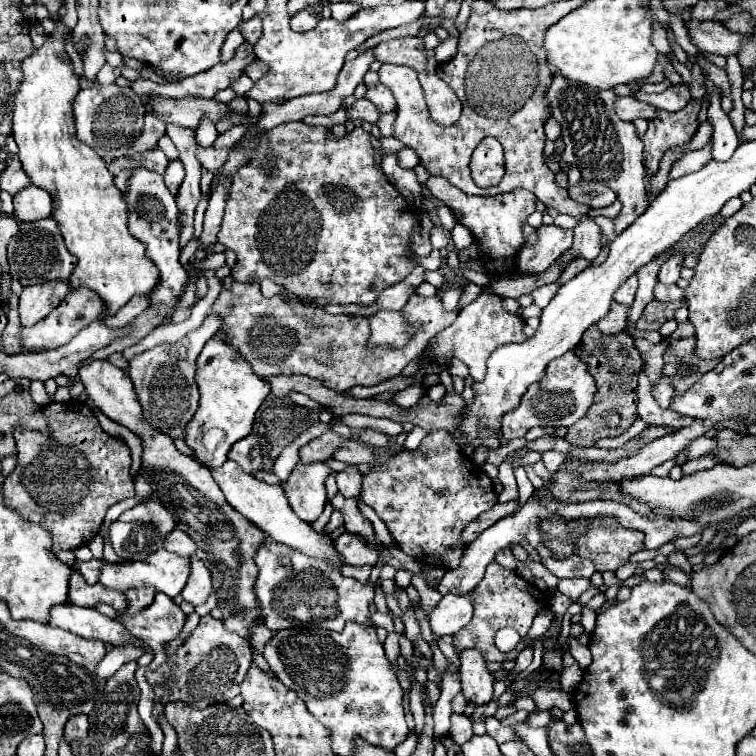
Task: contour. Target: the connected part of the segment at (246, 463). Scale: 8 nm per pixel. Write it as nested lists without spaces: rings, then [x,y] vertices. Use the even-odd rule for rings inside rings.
[[[251,433],[249,437],[237,441],[231,447],[229,459],[239,463],[243,471],[253,475],[257,471],[263,471],[263,453],[261,451],[263,451],[263,443],[259,441],[259,435]]]

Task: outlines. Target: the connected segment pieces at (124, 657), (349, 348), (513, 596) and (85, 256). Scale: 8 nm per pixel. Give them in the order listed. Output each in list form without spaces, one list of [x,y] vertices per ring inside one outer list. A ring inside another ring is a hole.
[[[119,645],[119,647],[111,649],[111,651],[103,657],[103,661],[97,665],[99,675],[105,677],[105,679],[109,679],[123,663],[127,663],[127,661],[137,661],[143,653],[145,653],[145,651],[143,651],[141,647],[137,647],[137,645]]]
[[[233,281],[233,285],[229,289],[221,289],[219,297],[215,299],[215,303],[211,305],[209,313],[213,315],[219,315],[223,325],[221,325],[221,333],[225,333],[225,339],[227,343],[237,351],[241,353],[241,357],[251,365],[253,373],[267,379],[271,375],[307,375],[311,379],[317,379],[321,381],[325,387],[333,389],[333,391],[347,391],[351,389],[349,385],[377,385],[385,379],[391,379],[395,375],[399,375],[403,371],[403,367],[407,363],[411,363],[415,357],[423,355],[423,351],[427,349],[427,343],[431,337],[435,337],[439,331],[443,331],[445,327],[449,327],[457,313],[451,311],[451,313],[445,313],[443,311],[443,303],[439,297],[421,297],[421,295],[411,295],[407,305],[403,307],[403,317],[405,321],[415,329],[411,333],[411,339],[407,341],[405,347],[401,349],[375,349],[371,351],[367,347],[367,341],[369,341],[369,333],[371,333],[371,327],[369,327],[369,319],[365,317],[351,317],[351,315],[331,315],[327,313],[325,309],[307,309],[307,307],[301,307],[299,303],[289,303],[281,293],[277,293],[275,297],[271,299],[265,299],[259,291],[259,281],[247,281],[247,283],[241,283],[241,281]],[[327,349],[331,353],[329,357],[329,363],[321,363],[317,361],[317,353]]]
[[[495,561],[487,565],[487,571],[485,571],[485,577],[481,579],[481,583],[475,587],[473,591],[473,609],[475,609],[475,615],[471,619],[469,625],[465,625],[459,633],[453,635],[453,647],[455,647],[455,653],[459,655],[461,651],[465,649],[477,649],[483,653],[483,657],[487,661],[509,661],[509,659],[515,659],[519,655],[519,651],[525,647],[525,645],[517,645],[515,649],[511,649],[509,653],[499,653],[499,649],[495,647],[495,633],[501,629],[501,627],[513,627],[521,637],[527,635],[533,619],[537,617],[537,613],[543,609],[543,601],[535,597],[535,591],[533,591],[533,585],[529,581],[525,581],[523,577],[519,577],[515,571],[507,571],[503,569],[501,565],[497,565]]]
[[[57,25],[47,43],[23,61],[23,83],[19,85],[19,91],[15,95],[13,139],[19,145],[19,159],[25,173],[31,177],[31,183],[45,189],[53,197],[51,217],[57,221],[69,253],[77,257],[77,267],[71,273],[69,285],[73,289],[93,289],[107,303],[107,311],[117,313],[133,295],[149,293],[157,285],[159,269],[145,255],[145,245],[127,231],[127,205],[121,197],[121,191],[115,187],[113,175],[107,171],[105,161],[75,137],[71,107],[75,95],[79,93],[79,77],[73,71],[71,59],[65,55],[65,41],[61,33],[63,29],[65,25]]]

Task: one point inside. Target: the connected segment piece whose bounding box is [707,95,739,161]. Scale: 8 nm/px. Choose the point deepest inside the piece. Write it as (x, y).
(725, 141)

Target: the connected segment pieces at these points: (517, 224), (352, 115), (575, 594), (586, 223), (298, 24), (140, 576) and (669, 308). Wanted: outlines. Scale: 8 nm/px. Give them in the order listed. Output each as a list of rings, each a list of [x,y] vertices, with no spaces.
[[[429,177],[425,183],[431,191],[431,195],[439,201],[443,201],[455,215],[455,219],[465,225],[473,237],[475,243],[481,247],[479,261],[483,261],[483,267],[487,273],[495,275],[511,275],[517,273],[517,257],[521,247],[525,245],[523,241],[523,221],[529,217],[529,195],[525,191],[513,191],[513,193],[501,193],[493,197],[473,197],[461,193],[461,189],[449,185],[443,177]]]
[[[355,99],[355,103],[351,107],[345,107],[345,111],[347,111],[349,119],[361,119],[367,123],[377,123],[377,119],[379,119],[377,109],[373,109],[371,101],[367,101],[367,99]]]
[[[561,579],[557,589],[563,595],[567,595],[573,603],[579,603],[579,597],[587,587],[589,587],[589,581],[585,581],[585,579]]]
[[[583,217],[575,225],[573,233],[575,233],[573,247],[563,255],[563,259],[567,255],[579,255],[579,257],[585,257],[585,259],[593,261],[599,255],[599,251],[601,251],[601,245],[599,245],[601,229],[599,229],[599,225],[591,217]]]
[[[303,9],[291,17],[291,29],[293,31],[311,31],[317,25],[317,21],[319,21],[317,15],[309,13],[309,9]]]
[[[157,549],[157,553],[149,555],[149,561],[135,561],[135,563],[125,563],[125,565],[105,563],[105,567],[101,571],[101,583],[105,587],[117,589],[117,591],[127,591],[133,585],[147,583],[147,585],[153,585],[157,591],[161,591],[161,593],[165,593],[169,597],[175,597],[175,595],[179,595],[183,591],[183,587],[187,583],[187,577],[191,573],[191,561],[189,559],[191,557],[169,553],[167,549]]]
[[[651,301],[645,307],[645,313],[641,315],[641,319],[637,321],[637,329],[641,331],[659,331],[659,327],[673,319],[675,309],[681,307],[681,301],[673,301],[673,303],[661,303],[661,301]]]

